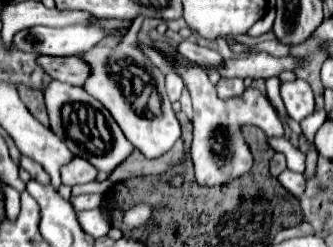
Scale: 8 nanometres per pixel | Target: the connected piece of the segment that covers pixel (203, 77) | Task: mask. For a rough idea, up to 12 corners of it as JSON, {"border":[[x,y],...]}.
{"border":[[182,73],[194,105],[192,163],[202,187],[250,173],[242,127],[284,137],[266,93],[220,99],[208,75]]}

